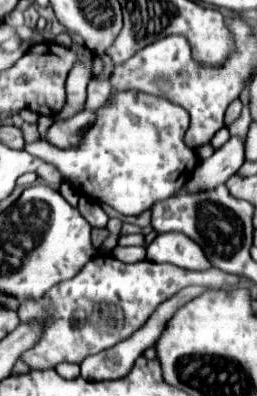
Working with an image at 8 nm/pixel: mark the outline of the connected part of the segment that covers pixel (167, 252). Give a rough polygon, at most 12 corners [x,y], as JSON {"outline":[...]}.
{"outline":[[181,232],[159,234],[147,246],[147,260],[187,270],[211,262],[197,242]]}

